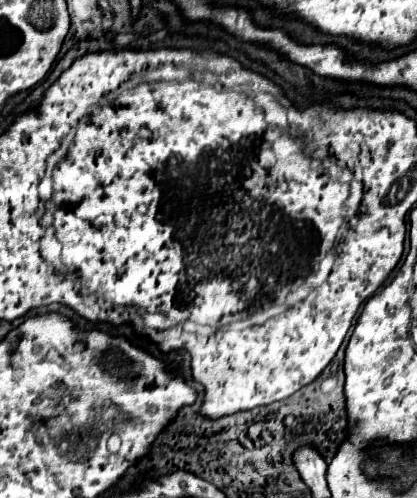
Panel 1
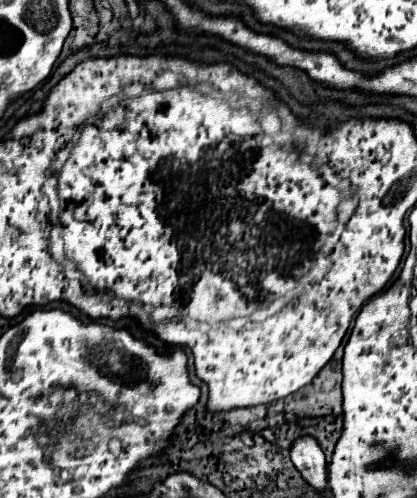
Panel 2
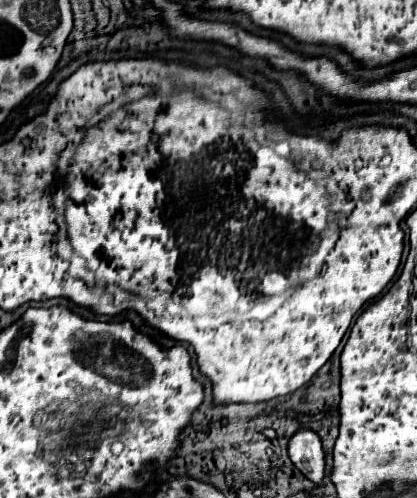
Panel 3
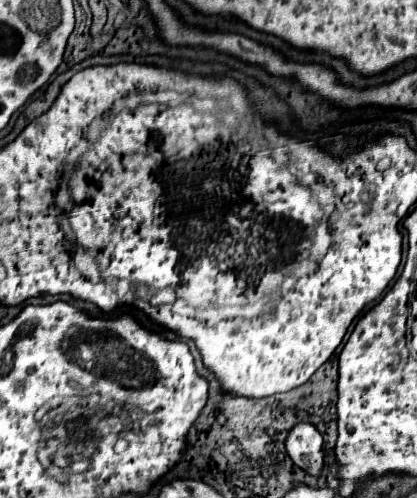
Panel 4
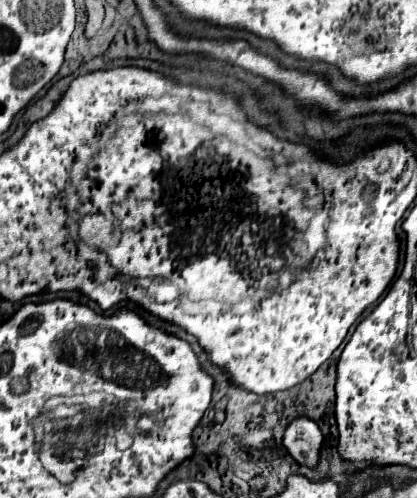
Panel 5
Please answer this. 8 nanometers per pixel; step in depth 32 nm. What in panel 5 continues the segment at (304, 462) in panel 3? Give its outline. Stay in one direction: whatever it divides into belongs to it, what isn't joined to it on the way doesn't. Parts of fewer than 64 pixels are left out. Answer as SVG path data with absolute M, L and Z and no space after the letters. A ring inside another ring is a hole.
M308 418L294 420L284 434L284 446L290 452L290 456L298 464L306 464L310 468L316 468L320 462L320 448L322 448L322 432L316 426L316 422Z

